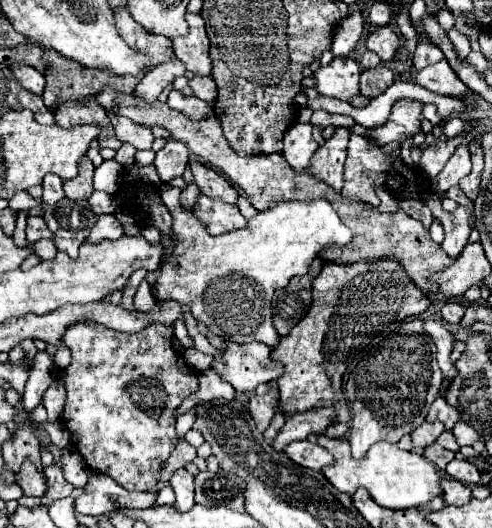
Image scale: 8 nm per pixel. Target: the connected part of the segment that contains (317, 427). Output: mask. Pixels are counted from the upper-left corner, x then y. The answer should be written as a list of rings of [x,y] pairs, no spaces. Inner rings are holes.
[[[329,407],[329,409],[315,409],[315,411],[287,417],[285,425],[281,427],[281,431],[271,443],[273,449],[283,451],[291,441],[307,439],[309,433],[323,433],[331,421],[331,415],[335,415],[335,411]]]

